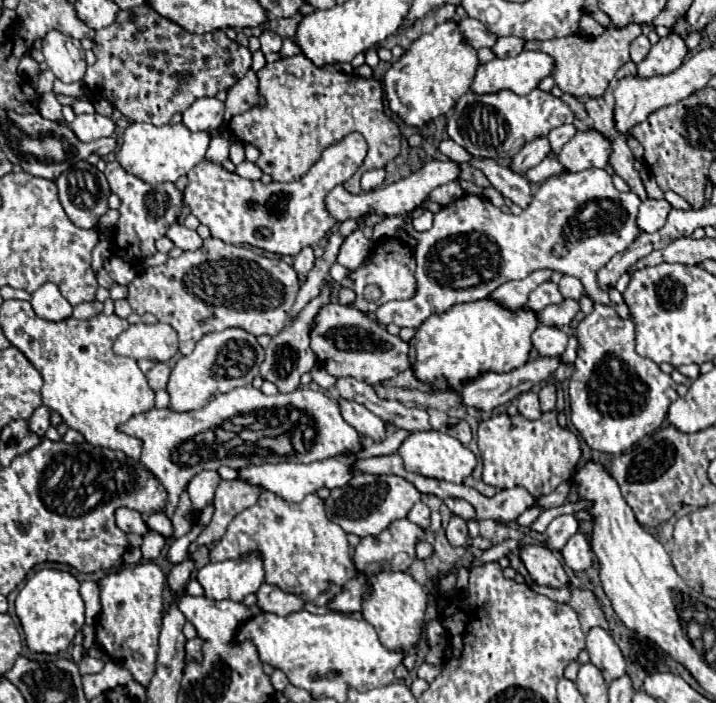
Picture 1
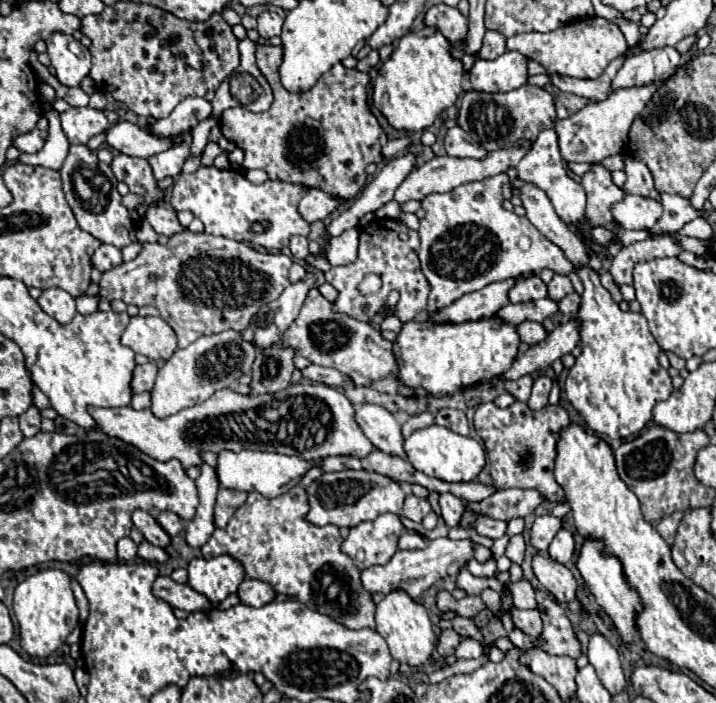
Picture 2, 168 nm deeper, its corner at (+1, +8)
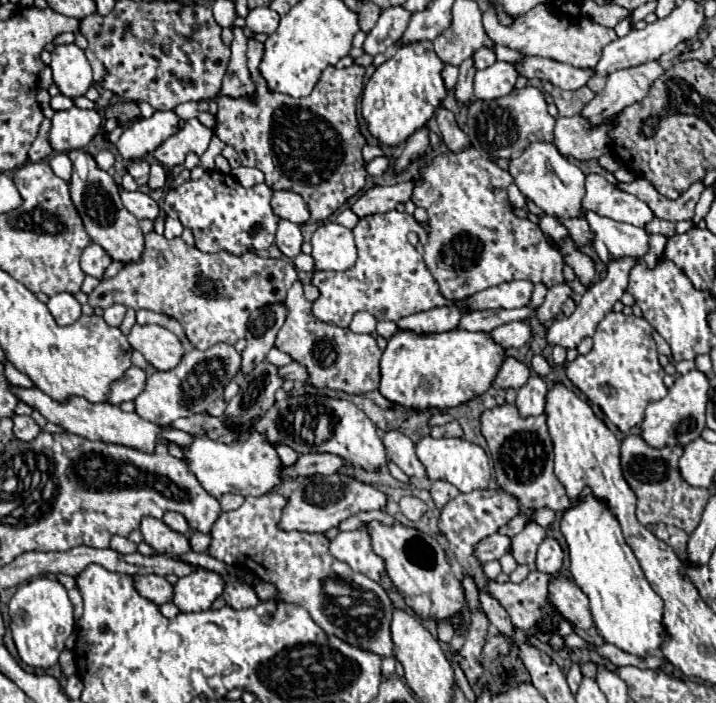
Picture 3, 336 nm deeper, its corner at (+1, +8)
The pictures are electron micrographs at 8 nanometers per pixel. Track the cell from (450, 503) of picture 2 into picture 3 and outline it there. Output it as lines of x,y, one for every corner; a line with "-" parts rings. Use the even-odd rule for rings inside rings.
436,480
436,482
432,482
430,494
432,494
432,498
434,498
436,506
438,506
438,508
442,508
446,502
450,502
454,496
458,496
458,494
460,494
460,490
458,490
458,488
454,488
450,482

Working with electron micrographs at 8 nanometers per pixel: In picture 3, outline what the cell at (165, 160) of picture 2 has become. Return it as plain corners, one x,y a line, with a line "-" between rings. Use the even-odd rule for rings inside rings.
152,164
152,172
150,172
148,186
150,186
150,190
158,190
158,188
166,186
166,176
164,176
162,164

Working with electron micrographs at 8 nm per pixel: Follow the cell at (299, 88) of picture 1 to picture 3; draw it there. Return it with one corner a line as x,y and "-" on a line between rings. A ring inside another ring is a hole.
250,38
248,70
256,84
254,98
242,96
242,100
234,100
230,96
218,96
214,134
238,152
242,166
262,170
266,186
300,194
310,210
308,224
322,222
364,188
362,146
366,140
356,120
356,102
364,88
364,68
356,64
340,70
328,66
310,96
292,98
268,90
258,72
262,52
264,44

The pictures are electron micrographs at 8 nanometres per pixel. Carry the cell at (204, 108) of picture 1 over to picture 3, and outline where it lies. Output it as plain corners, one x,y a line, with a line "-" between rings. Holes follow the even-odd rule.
156,110
150,118
134,122
130,128
124,130
116,148
120,156
128,162
142,160
154,152
164,140
168,140
178,130
178,116
170,110
160,112

